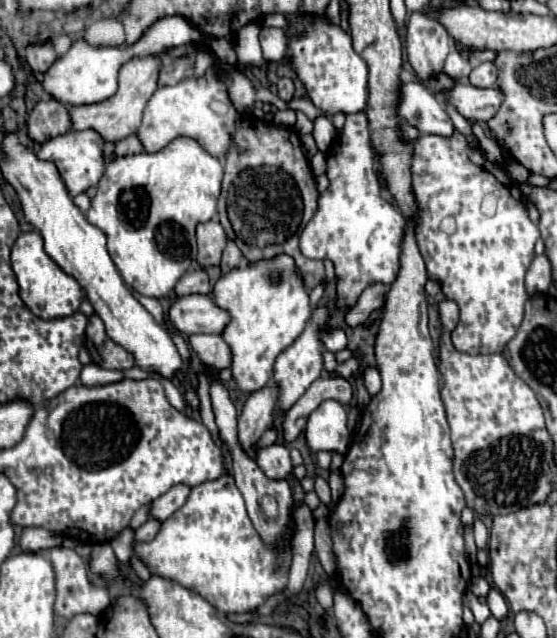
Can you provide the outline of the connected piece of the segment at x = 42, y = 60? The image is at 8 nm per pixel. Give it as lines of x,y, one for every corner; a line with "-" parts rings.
47,43
43,47
27,47
23,57
25,57
27,65
31,67
31,71
35,71
35,73
45,73
57,59
51,43

